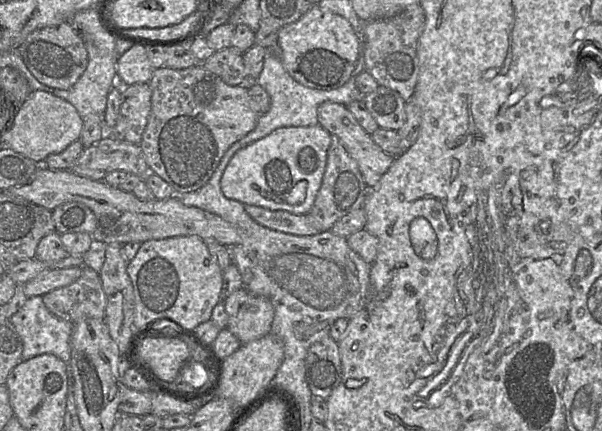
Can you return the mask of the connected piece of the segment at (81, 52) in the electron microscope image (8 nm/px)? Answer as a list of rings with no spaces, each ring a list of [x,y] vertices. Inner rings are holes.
[[[71,23],[37,29],[18,46],[27,69],[42,84],[67,90],[81,77],[88,65],[88,51],[80,31]]]

